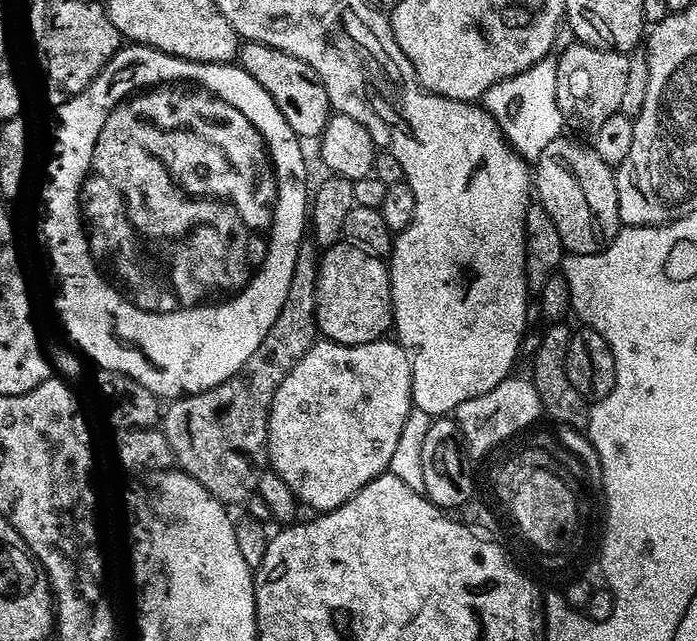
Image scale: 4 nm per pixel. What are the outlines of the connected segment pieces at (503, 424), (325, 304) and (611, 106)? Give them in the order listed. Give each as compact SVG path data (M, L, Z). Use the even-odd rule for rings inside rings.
M509 378L498 382L494 390L486 390L486 394L478 394L478 398L470 398L459 404L454 413L454 418L459 422L464 435L464 441L468 443L469 453L476 458L486 455L503 440L510 439L515 432L530 427L539 416L542 416L542 409L538 390L528 378Z
M355 242L333 244L318 264L316 298L318 328L327 339L339 344L365 344L379 340L393 327L392 277L381 257Z
M573 42L563 49L556 62L556 101L564 115L564 123L571 128L595 130L611 115L620 111L622 94L626 90L628 56L601 48L589 48L587 44Z

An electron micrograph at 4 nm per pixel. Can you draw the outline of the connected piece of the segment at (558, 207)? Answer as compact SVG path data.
M561 134L550 142L534 162L534 192L537 201L553 219L565 251L575 255L592 255L601 251L612 243L622 227L615 169L604 162L593 145L587 141L584 143L568 137L568 134Z

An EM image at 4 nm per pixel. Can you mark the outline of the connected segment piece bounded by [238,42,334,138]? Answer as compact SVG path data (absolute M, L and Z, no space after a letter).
M248 42L240 49L238 57L240 67L245 68L276 100L276 105L290 122L296 135L301 138L319 138L334 114L334 109L322 78L302 58L286 54L274 46Z

